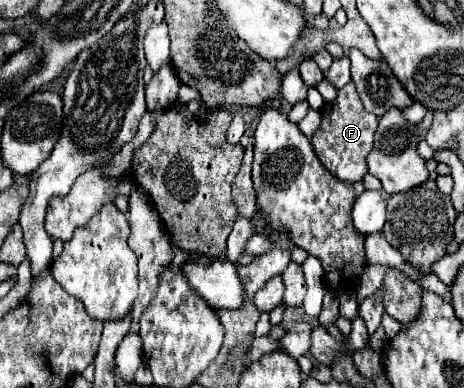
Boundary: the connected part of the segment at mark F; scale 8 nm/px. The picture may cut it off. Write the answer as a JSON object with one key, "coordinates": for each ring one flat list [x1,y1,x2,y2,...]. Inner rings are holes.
{"coordinates":[[348,82,344,88,340,88,338,98,324,106,322,124,320,124,320,128,316,130,316,134,312,136,310,142,312,142,312,148,318,154,320,162,326,166,326,170,330,174,340,178,342,182,354,184,354,182,362,180,364,174,368,172,366,156,372,150,376,126,378,126,376,116,370,116,364,110,354,84]]}

